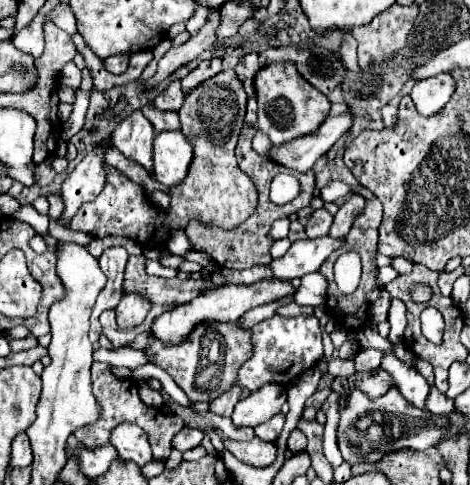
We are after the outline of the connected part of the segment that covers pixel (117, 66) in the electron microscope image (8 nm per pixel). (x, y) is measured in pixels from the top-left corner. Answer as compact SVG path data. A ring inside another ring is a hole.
M114 54L104 60L104 68L112 74L122 74L128 68L128 54Z

